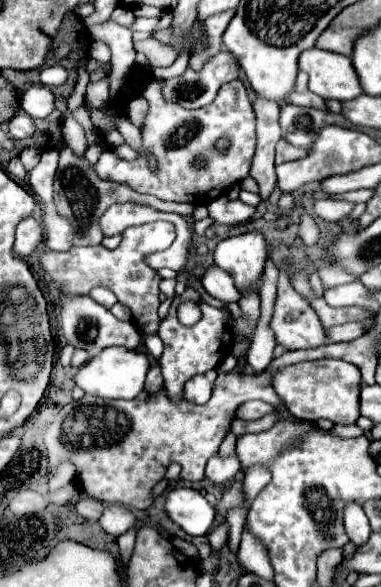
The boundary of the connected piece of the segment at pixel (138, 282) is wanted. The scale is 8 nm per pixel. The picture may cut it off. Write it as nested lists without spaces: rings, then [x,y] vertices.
[[[153,222],[153,224],[141,224],[127,228],[123,232],[123,240],[115,250],[107,250],[103,246],[73,246],[67,252],[51,252],[41,250],[37,252],[39,266],[51,276],[59,298],[65,296],[83,296],[89,294],[89,290],[95,284],[105,284],[117,300],[131,310],[133,322],[137,324],[137,330],[141,338],[149,334],[157,334],[159,328],[159,280],[161,276],[149,268],[143,262],[145,254],[165,250],[175,240],[175,228],[169,222]]]

